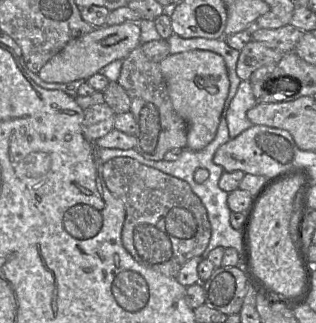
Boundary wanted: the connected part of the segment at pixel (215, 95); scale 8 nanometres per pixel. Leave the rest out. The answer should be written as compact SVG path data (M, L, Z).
M209 50L170 54L159 63L177 114L187 126L187 148L200 151L215 138L227 99L230 80L224 58Z

